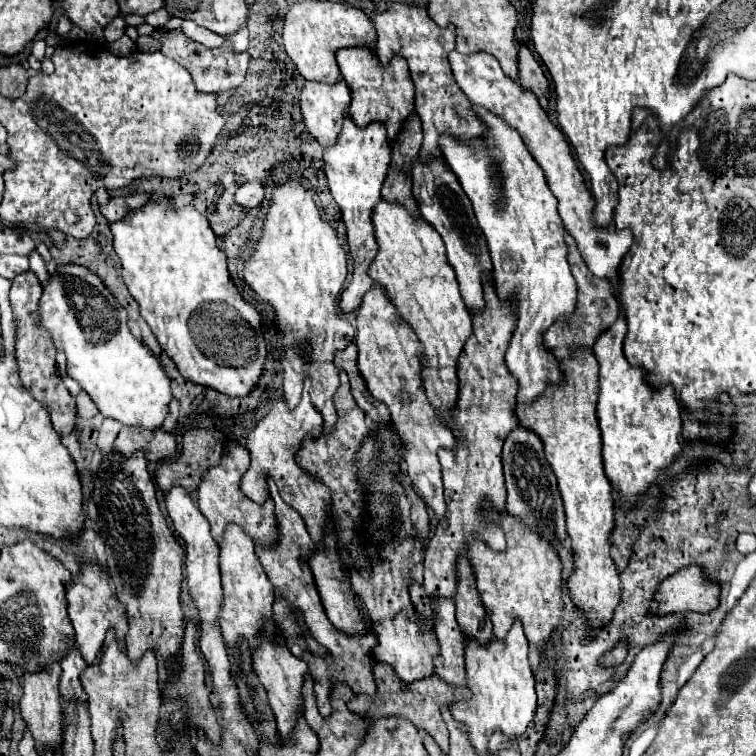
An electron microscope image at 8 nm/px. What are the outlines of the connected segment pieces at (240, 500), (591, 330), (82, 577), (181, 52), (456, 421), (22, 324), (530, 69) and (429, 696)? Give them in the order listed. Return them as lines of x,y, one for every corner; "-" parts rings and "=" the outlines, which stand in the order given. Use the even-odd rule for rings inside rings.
230,442
226,446
226,452
220,460
218,466
210,468
204,476
204,480
198,486
198,508
200,512
206,516
206,520
210,522
212,528
212,538
222,544
224,538
224,528
228,524
238,524
256,544
260,544
262,548
272,548
276,544
276,540
280,538
278,532
278,522
274,516
274,502
266,502
264,506
248,500
244,496
244,492
240,490
240,480
244,476
244,472
250,466
250,454
244,446
=
566,234
564,240
566,240
566,246
568,246
568,264
570,264
570,270
572,270
572,274
576,278
576,284
578,284
578,302
576,302
576,308
574,308
574,314
572,314
570,320
560,318
544,332
544,342
548,344
548,348
552,350
552,354
558,360
568,356
570,350
576,348
576,346
592,348
596,338
606,328
610,328
618,318
618,300
616,300
614,286
610,282
606,282
606,280
600,280
600,278
592,276
592,272
586,268
584,260
582,260
582,256
580,256
580,252
576,248
576,242
572,242
570,234
=
86,562
82,566
78,578
74,578
72,584
68,584
68,616
76,630
76,646
88,666
92,666
94,660
98,658
108,628
114,628
118,646
122,650
126,648
126,644
124,644
124,636
128,632
126,608
124,608
124,604
120,604
120,600
114,598
112,588
110,588
110,576
100,566
=
170,30
160,38
160,42
162,42
162,54
176,60
178,64
182,64
192,74
194,84
200,92
220,94
220,92
238,88
244,82
250,54
248,52
236,52
228,40
224,40
222,46
210,50
198,42
190,42
182,30
=
488,276
482,278
484,284
484,308
472,314
472,336
466,340
458,364
458,400
452,410
452,432
456,438
454,448
440,448
438,458
442,464
446,514
438,522
434,536
428,542
424,558
424,580
414,584
412,600
420,614
432,622
430,600
436,596
454,598
456,594
456,560
466,554
466,538
478,536
490,548
504,550
504,532
494,524
482,524
480,504
494,504
494,508
504,510
506,488
502,476
502,444
508,434
518,426
512,408
516,406
518,382
504,362
508,340
512,338
512,328
516,328
516,304
498,298
496,288
=
32,270
22,272
12,280
10,306
12,306
14,322
16,322
16,364
18,364
18,372
20,372
20,380
24,388
32,394
32,398
36,398
40,404
46,406
54,430
60,436
68,436
76,428
76,402
58,376
56,348
52,342
52,334
40,326
40,320
38,320
40,296
42,296
42,286
=
520,46
520,84
524,86
524,90
530,90
536,98
542,98
550,94
550,84
548,78
544,76
544,70
540,68
540,64
536,62
536,58
532,56
532,52
526,46
=
374,662
372,664
372,674
374,674
374,680
378,684
378,698
372,700
372,706
368,708
368,716
370,718
382,718
382,716
404,716
408,720
412,720
414,726
430,732
430,736
438,742
440,748
448,748
448,730
446,730
446,724
442,720
442,714
440,714
440,706
442,704
450,704
450,702
456,702
456,700
462,700
460,696
466,696
468,698
468,688
458,688
458,686
452,686
448,684
446,680
442,680
440,676
432,674
424,680
414,680
410,684
402,682
396,672
392,670
392,666
384,664
384,662

